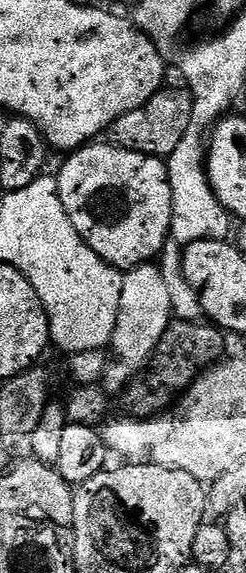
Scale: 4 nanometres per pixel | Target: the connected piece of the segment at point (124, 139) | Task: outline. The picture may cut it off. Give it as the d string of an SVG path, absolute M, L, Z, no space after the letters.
M163 87L156 95L152 95L152 99L148 99L148 103L144 103L144 107L136 107L112 122L108 130L109 144L124 151L136 151L149 157L168 159L172 151L176 151L176 143L184 139L184 131L188 131L192 123L193 106L194 97L185 88Z

